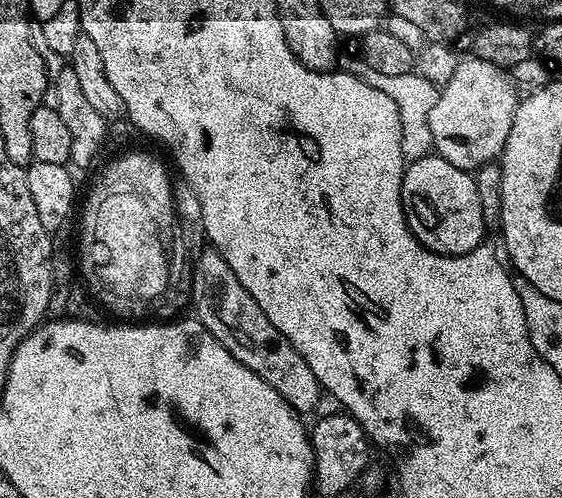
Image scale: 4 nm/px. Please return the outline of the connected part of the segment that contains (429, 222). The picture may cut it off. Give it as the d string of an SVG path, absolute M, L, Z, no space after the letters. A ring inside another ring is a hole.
M431 154L407 163L406 172L402 175L402 205L408 226L412 234L425 248L438 252L442 256L463 256L483 243L487 230L480 208L480 194L476 190L473 175L465 168L452 166L444 157Z

